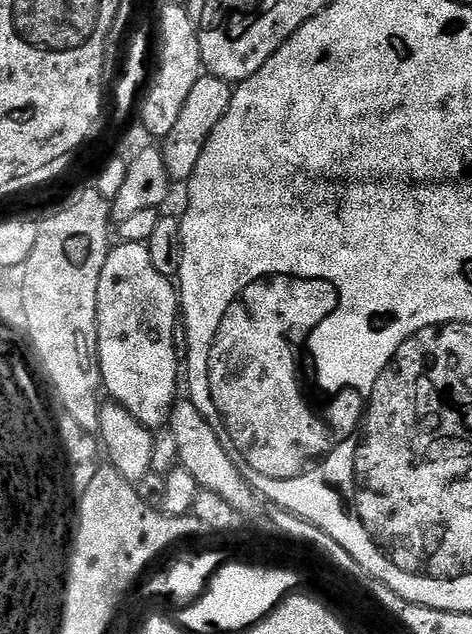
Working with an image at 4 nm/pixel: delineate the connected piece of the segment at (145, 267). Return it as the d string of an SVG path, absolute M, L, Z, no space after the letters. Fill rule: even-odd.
M118 242L111 249L109 256L104 260L104 268L100 272L100 284L98 285L98 371L102 374L102 385L105 393L111 394L113 401L124 407L140 425L147 428L158 428L163 425L170 417L170 411L173 409L178 394L178 382L180 386L180 357L177 354L176 345L173 344L172 332L175 331L175 325L180 321L180 299L171 279L160 276L156 268L152 265L152 256L150 255L149 245L128 244L127 242Z

